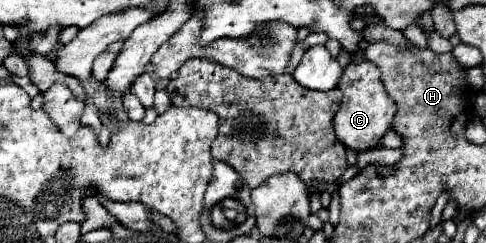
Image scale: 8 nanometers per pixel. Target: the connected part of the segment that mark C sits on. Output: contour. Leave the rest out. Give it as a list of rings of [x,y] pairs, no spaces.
[[[367,59],[361,63],[349,63],[349,67],[341,75],[339,89],[343,91],[343,101],[333,119],[339,141],[347,149],[353,149],[359,153],[379,147],[381,137],[391,129],[397,107],[381,83],[381,73],[379,73],[377,65],[373,65]]]

